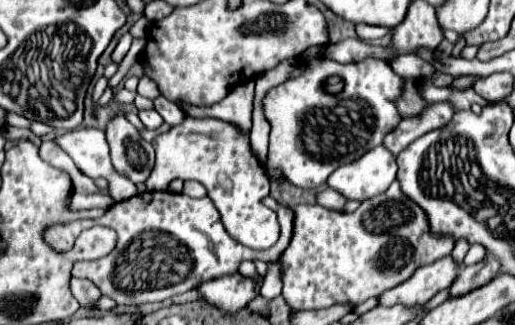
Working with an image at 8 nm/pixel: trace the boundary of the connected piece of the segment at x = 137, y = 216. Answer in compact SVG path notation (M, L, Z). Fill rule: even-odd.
M146 191L142 195L136 195L132 199L114 203L100 219L78 219L78 221L70 221L70 223L54 223L50 227L44 229L44 241L58 253L70 251L74 247L76 237L94 225L104 225L104 227L112 227L118 233L118 243L114 247L112 253L108 253L106 257L94 259L94 261L76 261L72 267L72 275L74 277L86 277L90 281L94 281L98 285L98 289L102 291L102 295L112 297L118 305L142 305L142 303L156 303L156 301L164 301L172 295L180 295L186 293L194 287L198 287L198 283L202 283L202 255L208 255L208 263L206 263L206 281L214 279L218 275L234 275L238 273L238 267L242 261L264 261L264 263L274 263L278 261L278 257L282 255L282 251L286 249L286 245L290 243L290 233L292 233L292 217L290 217L290 209L284 205L278 205L272 197L264 197L262 203L266 207L270 207L272 211L278 213L278 219L282 223L282 235L276 241L276 245L272 245L266 251L254 251L254 249L246 249L242 245L238 245L222 227L220 221L220 213L214 207L214 203L208 197L202 199L192 199L186 195L178 195L178 193L170 193L170 191Z

